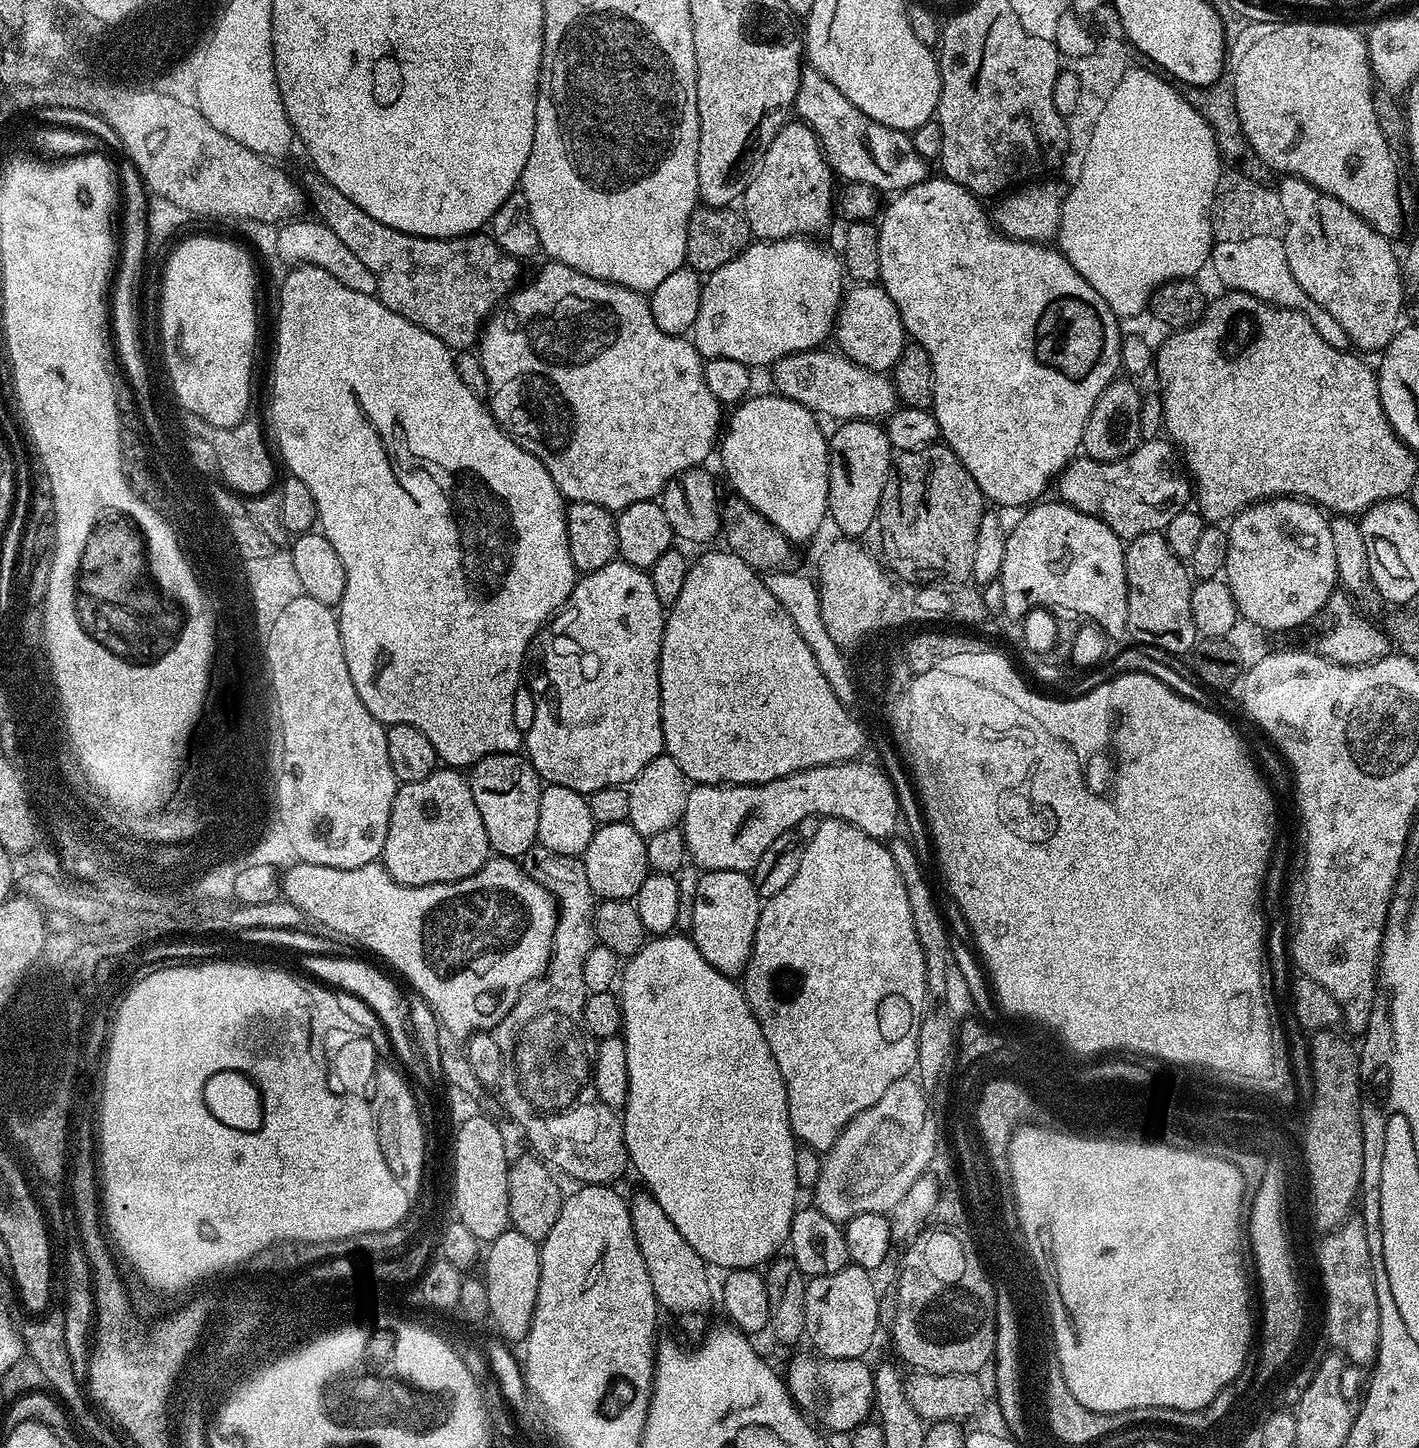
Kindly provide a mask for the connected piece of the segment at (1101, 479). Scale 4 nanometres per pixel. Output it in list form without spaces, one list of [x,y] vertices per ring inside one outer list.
[[[1167,438],[1144,440],[1121,460],[1071,460],[1059,475],[1059,484],[1059,499],[1063,503],[1098,518],[1125,542],[1143,532],[1163,532],[1170,518],[1182,511],[1194,496],[1186,465],[1176,445]]]

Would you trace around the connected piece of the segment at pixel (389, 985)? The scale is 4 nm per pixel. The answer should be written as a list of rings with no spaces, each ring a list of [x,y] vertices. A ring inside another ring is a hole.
[[[302,954],[299,959],[301,966],[305,969],[302,969],[305,973],[331,987],[339,988],[338,986],[340,986],[342,988],[340,990],[347,995],[358,996],[361,999],[360,1002],[383,1025],[389,1047],[392,1046],[393,1052],[409,1073],[406,1074],[411,1078],[411,1081],[422,1088],[430,1087],[434,1074],[429,1065],[419,1056],[415,1046],[415,1039],[411,1034],[408,1022],[409,999],[403,996],[397,984],[390,977],[374,968],[370,963],[358,958],[342,957],[332,954]]]

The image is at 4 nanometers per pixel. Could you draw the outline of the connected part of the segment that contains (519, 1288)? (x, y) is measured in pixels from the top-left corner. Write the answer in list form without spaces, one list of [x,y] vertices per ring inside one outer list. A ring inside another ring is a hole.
[[[515,1230],[506,1231],[502,1233],[502,1235],[498,1237],[498,1239],[491,1241],[491,1243],[487,1245],[486,1255],[483,1257],[482,1260],[482,1268],[483,1268],[483,1264],[484,1264],[484,1273],[482,1273],[482,1276],[488,1285],[488,1293],[490,1294],[491,1323],[493,1322],[496,1323],[496,1328],[498,1331],[500,1331],[497,1333],[499,1333],[499,1335],[503,1337],[504,1340],[508,1342],[514,1342],[514,1340],[516,1340],[516,1342],[524,1341],[524,1339],[528,1337],[528,1331],[530,1330],[530,1322],[534,1318],[534,1306],[538,1302],[538,1278],[540,1277],[540,1250],[537,1241],[531,1240],[530,1238],[526,1238],[525,1236],[522,1235],[522,1233],[517,1232]]]

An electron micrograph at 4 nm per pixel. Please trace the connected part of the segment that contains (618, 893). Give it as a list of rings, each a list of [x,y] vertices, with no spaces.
[[[627,822],[622,824],[602,824],[590,838],[590,846],[586,846],[582,857],[586,879],[592,891],[600,900],[632,900],[650,875],[646,858],[647,839],[634,830]]]

